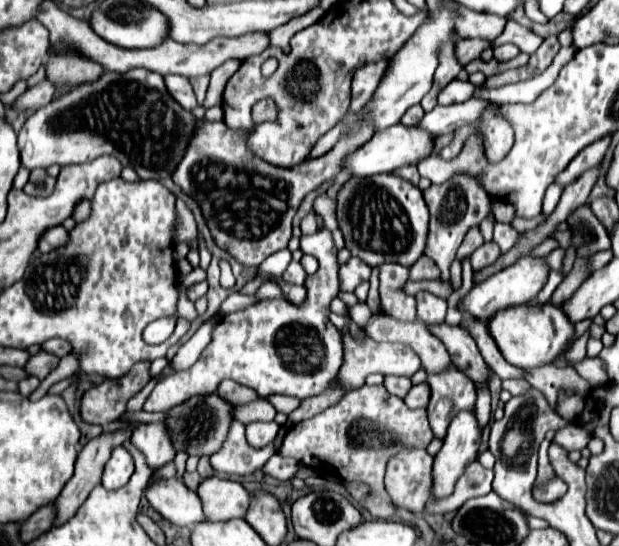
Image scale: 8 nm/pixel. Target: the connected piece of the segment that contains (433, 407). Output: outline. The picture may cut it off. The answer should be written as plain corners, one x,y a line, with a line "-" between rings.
451,366
447,372
429,376
431,386
431,402
429,402
429,424
433,430
433,436
443,440
447,434
447,426
453,420
453,414
461,410
475,410
477,390
473,382
461,374
455,366

